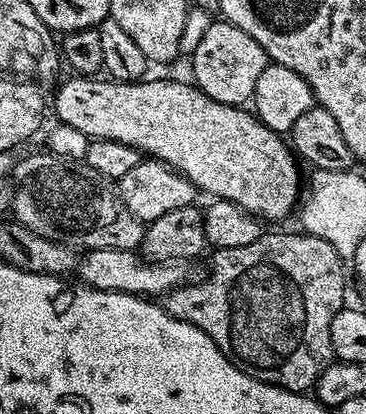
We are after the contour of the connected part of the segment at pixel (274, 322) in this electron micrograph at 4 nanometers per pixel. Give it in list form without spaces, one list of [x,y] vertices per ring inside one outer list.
[[[305,231],[298,233],[270,233],[267,232],[256,243],[248,243],[248,247],[232,247],[231,249],[214,249],[214,258],[210,261],[210,274],[203,281],[187,283],[173,289],[171,293],[165,294],[164,308],[176,319],[192,323],[200,327],[210,336],[212,343],[220,347],[226,356],[233,361],[240,371],[252,375],[269,385],[279,385],[282,389],[287,389],[293,393],[306,393],[313,390],[314,384],[320,379],[323,371],[335,360],[334,348],[332,347],[332,319],[343,309],[346,297],[346,273],[342,270],[343,258],[338,256],[338,252],[328,243],[319,237],[312,237]]]

